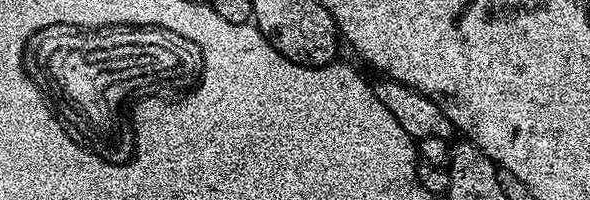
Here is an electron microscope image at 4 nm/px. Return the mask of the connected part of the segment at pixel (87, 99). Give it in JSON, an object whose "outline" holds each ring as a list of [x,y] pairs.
{"outline":[[[48,26],[45,30],[40,30],[38,34],[33,34],[31,40],[25,46],[25,70],[31,76],[31,80],[36,84],[41,91],[45,94],[45,97],[49,100],[49,105],[53,107],[58,118],[61,119],[66,130],[82,143],[86,150],[89,150],[95,156],[99,156],[104,162],[110,162],[111,164],[123,165],[124,162],[128,162],[133,156],[134,142],[133,142],[133,127],[131,125],[131,100],[136,99],[138,95],[141,96],[153,96],[158,92],[167,92],[163,90],[181,90],[194,85],[195,79],[198,77],[201,69],[201,53],[199,48],[193,42],[188,42],[185,38],[179,38],[177,35],[172,34],[169,30],[163,30],[160,28],[138,28],[135,26],[123,26],[119,28],[119,36],[109,36],[109,46],[115,46],[115,54],[113,56],[93,56],[97,60],[83,60],[83,56],[75,56],[75,28],[61,29],[56,26]]]}

